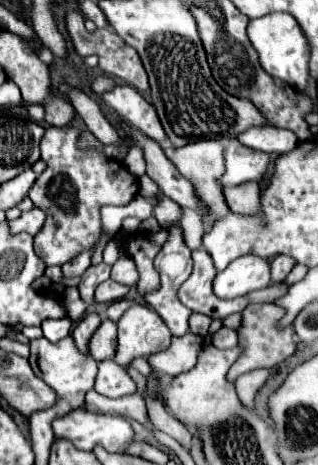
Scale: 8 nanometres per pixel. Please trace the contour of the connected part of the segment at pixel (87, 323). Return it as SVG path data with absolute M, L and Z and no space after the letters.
M87 313L73 329L73 337L75 337L75 343L77 347L87 353L87 343L89 343L89 337L95 333L95 329L101 325L101 315L99 313Z

